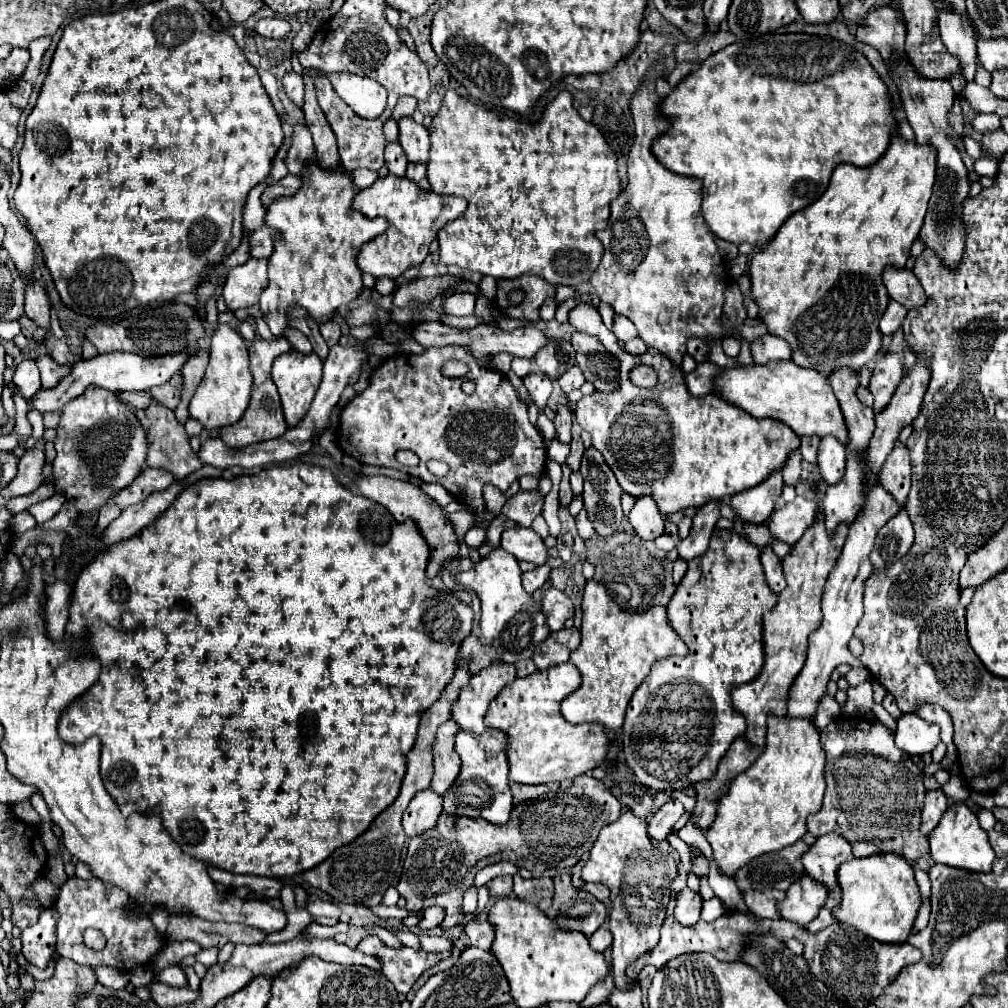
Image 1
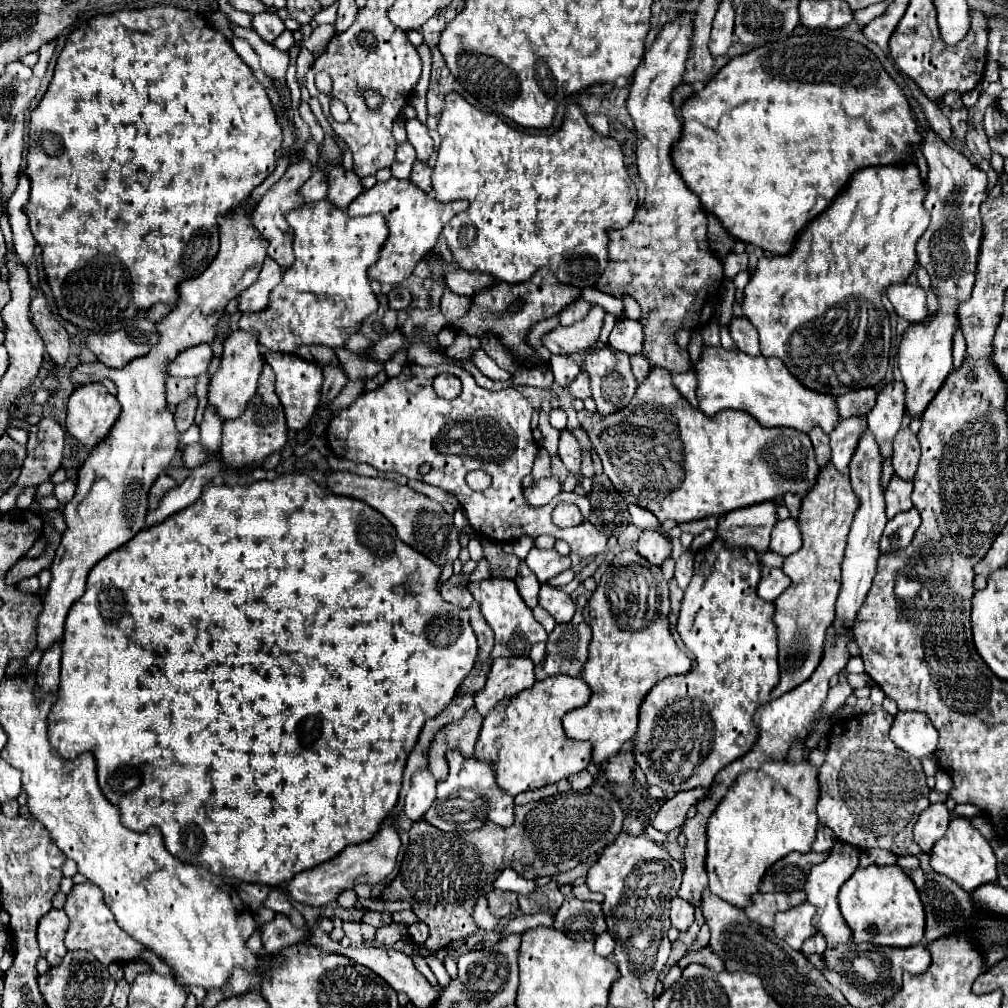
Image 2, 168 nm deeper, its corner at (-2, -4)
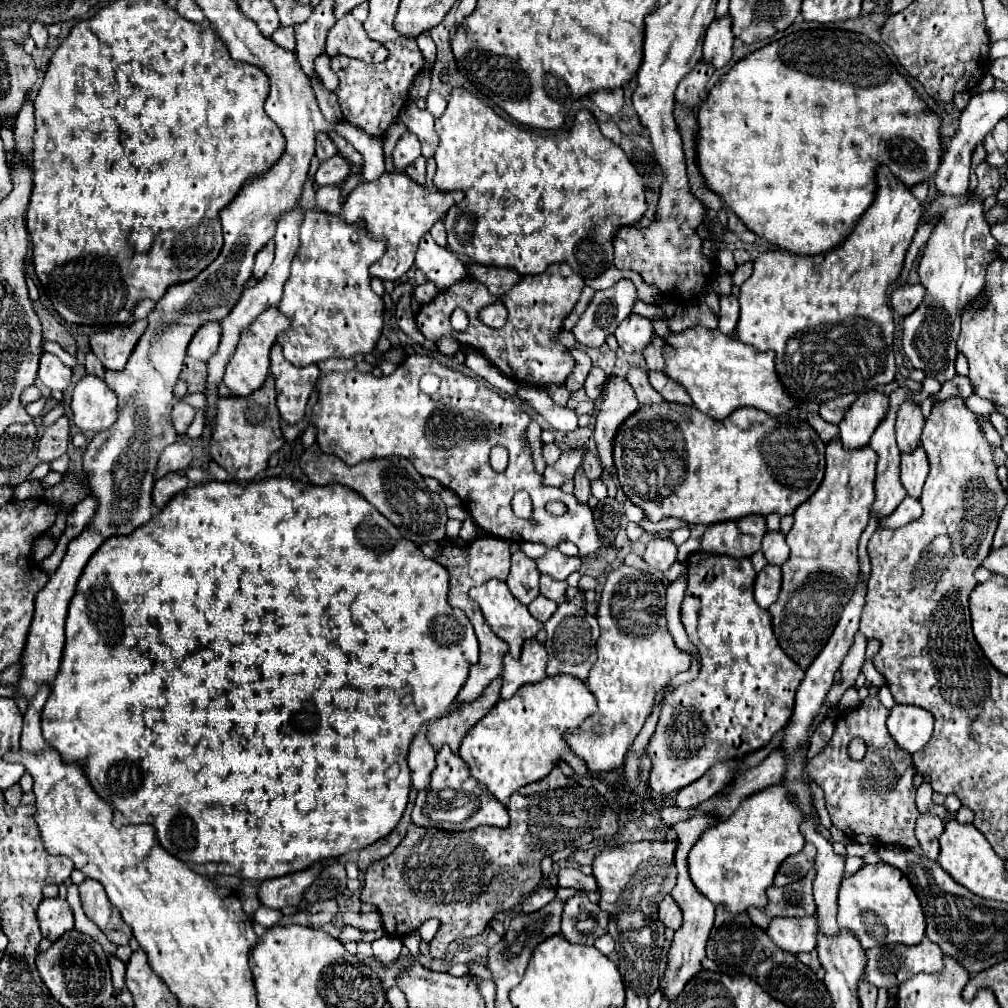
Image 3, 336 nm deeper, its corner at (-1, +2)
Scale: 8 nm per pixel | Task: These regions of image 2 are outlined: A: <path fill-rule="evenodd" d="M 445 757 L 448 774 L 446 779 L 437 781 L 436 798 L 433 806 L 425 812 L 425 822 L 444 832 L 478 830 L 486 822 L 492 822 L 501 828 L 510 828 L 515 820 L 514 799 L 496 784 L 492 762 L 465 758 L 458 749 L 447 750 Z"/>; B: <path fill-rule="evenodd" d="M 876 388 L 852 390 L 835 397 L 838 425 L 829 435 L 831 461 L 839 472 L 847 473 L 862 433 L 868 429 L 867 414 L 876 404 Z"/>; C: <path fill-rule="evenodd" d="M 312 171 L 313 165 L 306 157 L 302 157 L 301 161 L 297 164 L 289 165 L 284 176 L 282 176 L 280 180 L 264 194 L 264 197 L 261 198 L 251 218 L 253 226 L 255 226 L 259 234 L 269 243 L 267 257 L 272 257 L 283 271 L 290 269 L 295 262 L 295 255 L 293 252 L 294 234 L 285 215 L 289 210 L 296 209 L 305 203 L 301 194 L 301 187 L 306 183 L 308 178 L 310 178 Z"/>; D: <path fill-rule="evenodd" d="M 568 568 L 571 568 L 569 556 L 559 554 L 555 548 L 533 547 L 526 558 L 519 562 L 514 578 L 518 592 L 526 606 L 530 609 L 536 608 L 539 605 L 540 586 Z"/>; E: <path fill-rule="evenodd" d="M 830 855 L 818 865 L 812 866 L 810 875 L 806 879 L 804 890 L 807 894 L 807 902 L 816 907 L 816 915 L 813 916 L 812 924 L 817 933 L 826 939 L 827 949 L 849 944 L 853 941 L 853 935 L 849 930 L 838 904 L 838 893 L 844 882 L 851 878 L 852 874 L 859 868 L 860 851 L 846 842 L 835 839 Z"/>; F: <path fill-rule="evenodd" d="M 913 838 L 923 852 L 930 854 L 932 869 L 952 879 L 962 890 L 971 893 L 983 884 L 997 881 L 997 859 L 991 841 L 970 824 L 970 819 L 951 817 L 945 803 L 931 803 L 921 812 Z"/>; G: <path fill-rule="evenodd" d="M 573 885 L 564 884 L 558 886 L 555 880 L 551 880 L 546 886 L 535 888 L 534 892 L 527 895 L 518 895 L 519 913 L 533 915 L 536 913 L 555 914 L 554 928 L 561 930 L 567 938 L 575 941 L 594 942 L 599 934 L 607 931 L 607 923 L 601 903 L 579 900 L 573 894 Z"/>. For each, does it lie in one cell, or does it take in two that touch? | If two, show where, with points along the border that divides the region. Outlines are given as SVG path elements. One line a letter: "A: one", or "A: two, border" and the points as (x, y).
A: one
B: two, border (866, 417), (853, 416), (839, 421)
C: one
D: two, border (523, 560), (532, 573), (540, 585)
E: one
F: two, border (951, 817), (944, 833), (933, 844), (930, 854)
G: two, border (559, 886), (558, 889), (563, 896), (563, 900), (555, 913)

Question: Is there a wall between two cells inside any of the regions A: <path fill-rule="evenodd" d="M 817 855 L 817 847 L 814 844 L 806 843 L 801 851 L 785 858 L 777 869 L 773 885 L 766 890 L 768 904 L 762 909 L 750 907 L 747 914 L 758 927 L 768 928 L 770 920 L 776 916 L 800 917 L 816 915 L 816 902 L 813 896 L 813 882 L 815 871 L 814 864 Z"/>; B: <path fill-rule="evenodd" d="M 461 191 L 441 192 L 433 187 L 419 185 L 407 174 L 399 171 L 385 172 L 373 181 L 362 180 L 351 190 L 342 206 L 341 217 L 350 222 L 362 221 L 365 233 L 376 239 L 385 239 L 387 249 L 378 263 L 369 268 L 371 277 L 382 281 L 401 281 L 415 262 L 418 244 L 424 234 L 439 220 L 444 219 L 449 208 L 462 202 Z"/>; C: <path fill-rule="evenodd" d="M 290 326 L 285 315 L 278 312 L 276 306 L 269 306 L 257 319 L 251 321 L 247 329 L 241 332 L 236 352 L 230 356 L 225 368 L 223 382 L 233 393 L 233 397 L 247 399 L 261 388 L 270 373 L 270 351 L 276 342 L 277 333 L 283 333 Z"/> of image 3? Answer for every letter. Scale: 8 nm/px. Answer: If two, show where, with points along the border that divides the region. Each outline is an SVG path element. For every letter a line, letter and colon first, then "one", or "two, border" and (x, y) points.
A: two, border (812, 870), (803, 877), (788, 884), (773, 885)
B: one
C: one

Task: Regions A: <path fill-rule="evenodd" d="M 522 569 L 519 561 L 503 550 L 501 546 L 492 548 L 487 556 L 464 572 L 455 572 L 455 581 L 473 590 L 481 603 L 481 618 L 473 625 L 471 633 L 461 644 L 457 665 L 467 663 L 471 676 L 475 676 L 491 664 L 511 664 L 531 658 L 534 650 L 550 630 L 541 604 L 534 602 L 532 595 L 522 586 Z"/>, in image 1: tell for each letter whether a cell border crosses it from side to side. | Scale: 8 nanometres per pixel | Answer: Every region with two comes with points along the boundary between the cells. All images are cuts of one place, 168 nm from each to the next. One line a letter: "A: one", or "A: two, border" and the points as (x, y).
A: one

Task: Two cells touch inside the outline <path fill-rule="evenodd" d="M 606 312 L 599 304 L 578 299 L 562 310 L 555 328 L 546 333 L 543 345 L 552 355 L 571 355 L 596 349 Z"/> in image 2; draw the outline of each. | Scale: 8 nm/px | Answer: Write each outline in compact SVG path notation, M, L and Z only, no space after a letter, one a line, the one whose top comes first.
M584 299L571 302L571 304L566 306L566 309L562 310L558 315L557 324L568 327L576 321L582 321L582 318L588 315L592 306L593 304L590 304L590 302Z
M594 304L582 321L576 321L568 327L558 324L543 338L552 355L571 355L574 352L584 353L596 349L600 330L604 326L606 312L599 304Z

